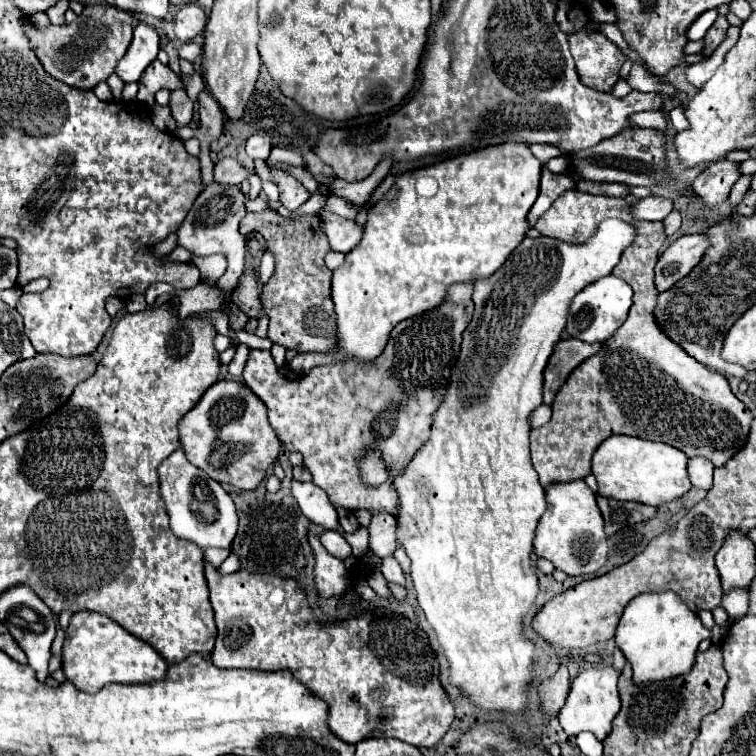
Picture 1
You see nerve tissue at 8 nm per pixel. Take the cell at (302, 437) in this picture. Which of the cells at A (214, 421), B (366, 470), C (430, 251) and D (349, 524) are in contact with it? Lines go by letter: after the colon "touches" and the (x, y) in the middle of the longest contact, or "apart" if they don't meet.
A: touches (266, 411)
B: touches (382, 464)
C: touches (410, 317)
D: touches (344, 507)

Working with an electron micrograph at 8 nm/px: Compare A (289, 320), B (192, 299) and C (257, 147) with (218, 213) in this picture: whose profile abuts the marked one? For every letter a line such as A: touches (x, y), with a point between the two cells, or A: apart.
A: touches (239, 224)
B: touches (221, 290)
C: apart

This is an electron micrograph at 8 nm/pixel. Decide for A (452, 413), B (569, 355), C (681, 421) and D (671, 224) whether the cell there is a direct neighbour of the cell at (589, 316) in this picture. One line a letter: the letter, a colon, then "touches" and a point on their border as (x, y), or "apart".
A: touches (578, 293)
B: touches (586, 342)
C: touches (629, 308)
D: apart

